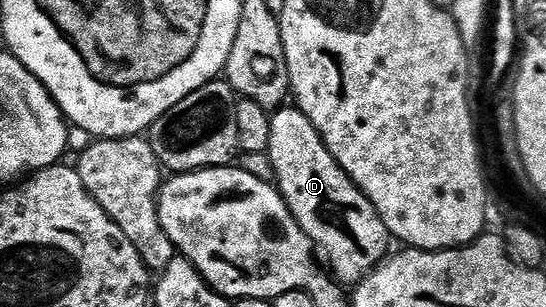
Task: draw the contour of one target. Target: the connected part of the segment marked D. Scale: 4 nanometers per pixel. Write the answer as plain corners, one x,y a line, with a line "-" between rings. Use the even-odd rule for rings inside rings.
284,105
272,114
271,136
269,137
268,157
271,159
271,173
274,186
279,189
279,196
285,201
289,213
305,229
305,233
310,237
312,244
317,248
318,254
327,258
327,263
331,266
330,274
334,276
340,284
354,285
374,271
384,259
388,258
393,240
385,221
377,213
377,209
357,189
357,185
337,165
333,153
321,141
321,133
313,129
313,121
301,113
301,109
294,105

